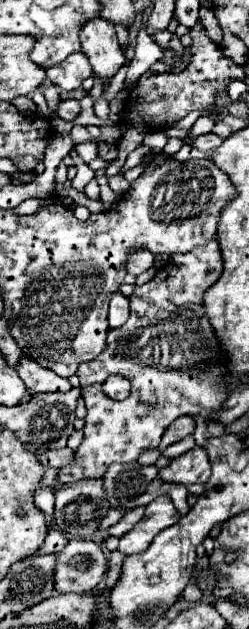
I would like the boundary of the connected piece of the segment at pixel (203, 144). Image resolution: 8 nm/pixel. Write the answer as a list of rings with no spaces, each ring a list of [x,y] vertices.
[[[208,132],[208,134],[204,134],[204,136],[200,136],[200,138],[196,138],[196,140],[190,140],[188,136],[184,138],[184,142],[188,142],[188,144],[192,144],[192,146],[196,146],[198,150],[202,150],[202,152],[212,152],[212,150],[216,150],[220,144],[222,144],[222,138],[220,136],[216,136],[216,134],[212,134],[212,132]]]

